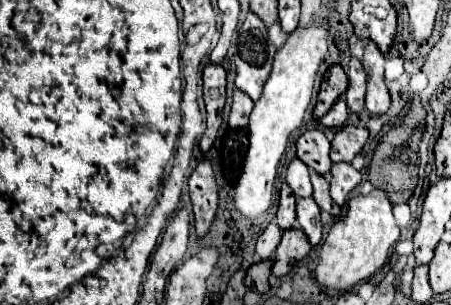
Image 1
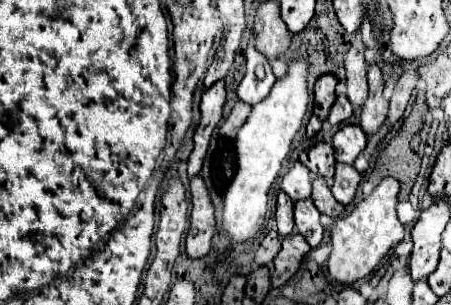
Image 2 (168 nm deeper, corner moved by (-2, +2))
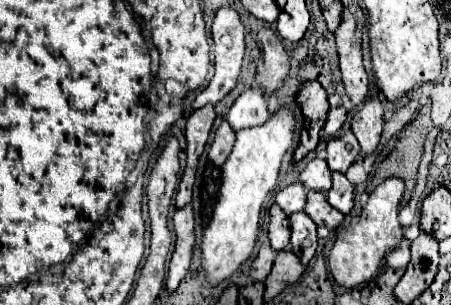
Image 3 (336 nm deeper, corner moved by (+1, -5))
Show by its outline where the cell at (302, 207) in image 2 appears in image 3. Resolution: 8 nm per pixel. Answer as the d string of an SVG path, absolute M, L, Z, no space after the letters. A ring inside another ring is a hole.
M296 212L290 218L290 246L292 252L296 256L300 256L300 262L304 266L308 266L308 262L312 260L316 246L318 246L318 238L316 238L316 224L312 224L312 220L306 216L306 212Z

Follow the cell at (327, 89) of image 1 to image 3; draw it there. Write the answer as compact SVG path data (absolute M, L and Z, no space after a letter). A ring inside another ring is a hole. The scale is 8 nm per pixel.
M310 80L310 82L304 82L302 88L298 90L296 102L302 108L308 128L306 128L306 136L302 138L304 142L300 142L294 152L294 164L296 160L302 160L318 144L318 132L324 126L326 114L328 114L328 96L318 82Z

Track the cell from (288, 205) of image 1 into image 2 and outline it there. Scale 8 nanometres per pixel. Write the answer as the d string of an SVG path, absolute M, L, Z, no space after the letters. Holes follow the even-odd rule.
M279 191L279 197L277 197L275 219L277 219L277 229L279 229L281 237L287 237L293 233L293 229L295 229L295 225L293 225L293 201L283 191Z

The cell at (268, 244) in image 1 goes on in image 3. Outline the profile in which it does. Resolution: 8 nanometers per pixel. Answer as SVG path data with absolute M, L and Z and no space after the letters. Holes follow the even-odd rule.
M262 244L256 260L252 262L252 268L250 268L250 278L254 282L264 282L266 276L270 274L270 268L272 268L272 262L276 258L276 252L270 248L270 244Z

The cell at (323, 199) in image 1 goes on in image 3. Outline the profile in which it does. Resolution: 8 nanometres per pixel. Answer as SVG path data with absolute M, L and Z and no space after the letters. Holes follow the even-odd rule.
M316 190L308 192L308 200L306 200L304 212L316 222L316 226L326 226L328 230L334 230L344 220L344 216L340 212L336 212L336 208L332 208L328 204L326 196L316 192Z

